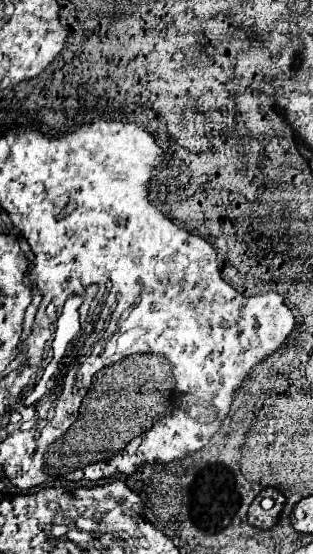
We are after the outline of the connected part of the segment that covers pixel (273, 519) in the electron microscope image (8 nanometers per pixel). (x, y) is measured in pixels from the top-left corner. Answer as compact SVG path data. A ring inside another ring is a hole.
M264 488L264 490L256 496L256 500L252 502L252 506L250 506L250 510L248 510L248 522L250 522L254 528L268 530L268 528L272 528L274 524L278 524L280 514L282 514L282 510L284 510L284 504L286 504L286 498L284 498L282 492L278 492L276 488ZM266 496L270 496L270 498L276 500L276 506L274 506L272 510L262 510L262 508L260 508L260 500L266 498Z

